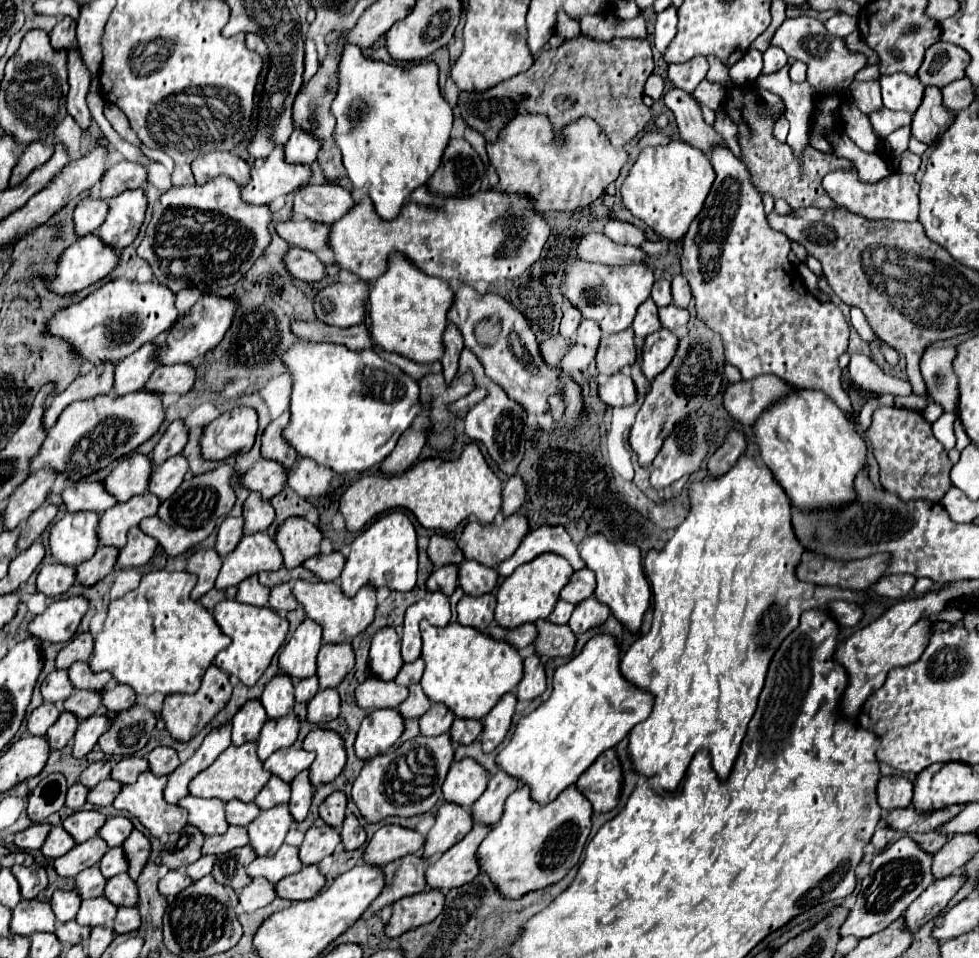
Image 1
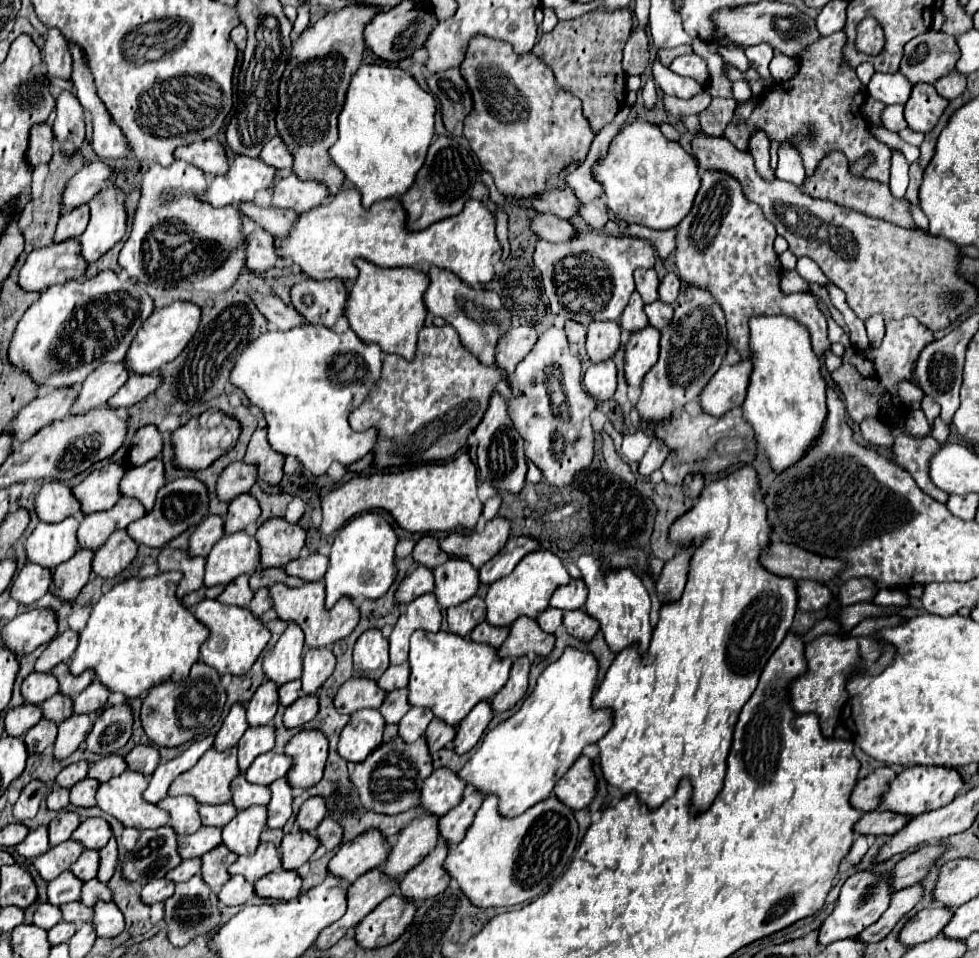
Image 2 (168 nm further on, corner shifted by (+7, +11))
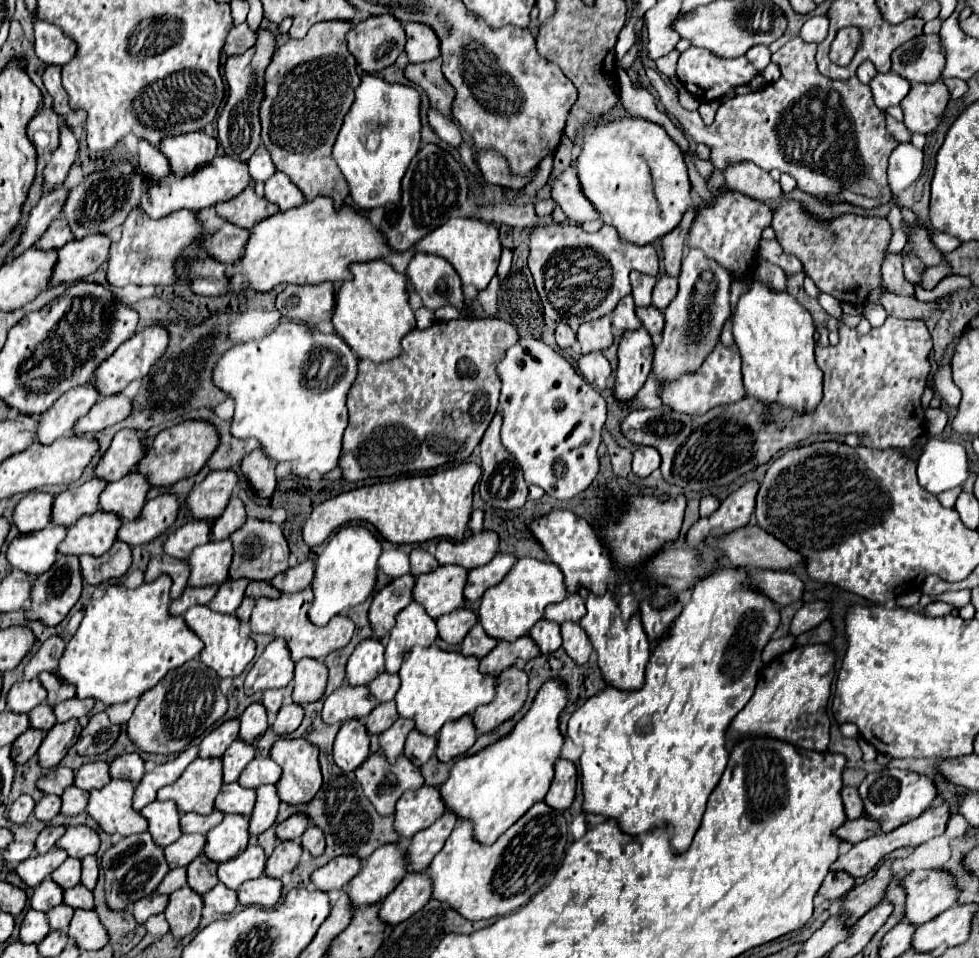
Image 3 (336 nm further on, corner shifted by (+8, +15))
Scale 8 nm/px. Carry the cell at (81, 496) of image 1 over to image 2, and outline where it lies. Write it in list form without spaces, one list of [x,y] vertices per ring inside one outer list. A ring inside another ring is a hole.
[[[50,480],[44,482],[34,500],[34,512],[40,522],[56,524],[68,516],[80,518],[78,500],[74,500],[70,488],[64,482]]]

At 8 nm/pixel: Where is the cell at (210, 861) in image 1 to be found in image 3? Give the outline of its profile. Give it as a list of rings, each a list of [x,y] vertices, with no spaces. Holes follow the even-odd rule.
[[[173,868],[173,870],[169,870],[169,874],[163,878],[163,882],[159,884],[157,892],[159,892],[159,894],[171,894],[171,892],[175,892],[175,890],[181,888],[181,886],[187,886],[185,868]]]

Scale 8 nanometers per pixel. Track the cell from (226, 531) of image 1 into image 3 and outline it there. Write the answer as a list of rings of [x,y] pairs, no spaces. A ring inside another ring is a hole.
[[[191,520],[185,526],[177,528],[165,542],[165,554],[179,558],[179,560],[187,560],[189,552],[193,552],[193,548],[209,542],[209,528],[211,524],[207,520]]]

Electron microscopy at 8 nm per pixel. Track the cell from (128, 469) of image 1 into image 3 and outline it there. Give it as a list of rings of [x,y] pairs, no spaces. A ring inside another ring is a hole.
[[[91,478],[89,482],[61,492],[53,502],[53,524],[73,526],[81,516],[99,510],[99,494],[105,490],[107,480]]]

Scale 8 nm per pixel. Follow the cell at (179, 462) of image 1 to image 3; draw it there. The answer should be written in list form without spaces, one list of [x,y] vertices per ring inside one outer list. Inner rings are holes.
[[[135,468],[121,480],[107,484],[107,488],[103,490],[103,494],[99,498],[101,510],[115,512],[123,520],[135,520],[147,502],[149,488],[151,488],[149,478],[143,476],[141,472],[137,472],[137,468]]]

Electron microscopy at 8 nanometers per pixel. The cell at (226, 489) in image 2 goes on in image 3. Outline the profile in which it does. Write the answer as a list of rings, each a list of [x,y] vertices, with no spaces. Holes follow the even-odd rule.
[[[233,470],[209,472],[207,478],[201,484],[197,484],[187,498],[193,518],[213,522],[217,516],[221,516],[223,508],[227,508],[231,500],[237,482],[239,476]]]

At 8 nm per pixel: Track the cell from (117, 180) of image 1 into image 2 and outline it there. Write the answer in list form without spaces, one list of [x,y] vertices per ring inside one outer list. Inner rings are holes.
[[[92,162],[84,166],[80,172],[76,172],[70,182],[66,184],[62,192],[62,210],[70,210],[76,206],[82,206],[92,200],[92,196],[98,194],[100,184],[110,178],[112,170],[104,162]]]

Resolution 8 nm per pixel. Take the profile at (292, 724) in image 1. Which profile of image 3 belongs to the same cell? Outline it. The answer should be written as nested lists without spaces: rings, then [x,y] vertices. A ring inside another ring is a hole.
[[[235,740],[223,756],[223,782],[235,782],[239,774],[245,770],[245,766],[255,758],[255,752],[257,752],[255,744]]]

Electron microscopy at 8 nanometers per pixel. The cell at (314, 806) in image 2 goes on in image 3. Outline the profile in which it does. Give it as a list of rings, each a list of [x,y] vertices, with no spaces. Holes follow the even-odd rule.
[[[293,814],[293,816],[289,816],[285,822],[281,822],[277,826],[277,836],[281,840],[297,840],[297,838],[301,838],[301,834],[305,832],[307,826],[309,826],[309,822],[305,820],[305,816]]]

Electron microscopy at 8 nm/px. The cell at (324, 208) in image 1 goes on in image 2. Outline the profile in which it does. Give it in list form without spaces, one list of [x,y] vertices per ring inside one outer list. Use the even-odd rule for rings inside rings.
[[[294,174],[282,178],[274,186],[272,204],[276,208],[290,208],[294,212],[308,212],[328,198],[326,186],[318,182],[300,182]]]

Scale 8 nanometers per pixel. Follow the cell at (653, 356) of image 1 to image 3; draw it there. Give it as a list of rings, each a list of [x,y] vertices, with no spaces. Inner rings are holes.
[[[645,328],[625,332],[619,342],[619,376],[615,374],[615,398],[625,402],[635,398],[651,372],[653,340]]]

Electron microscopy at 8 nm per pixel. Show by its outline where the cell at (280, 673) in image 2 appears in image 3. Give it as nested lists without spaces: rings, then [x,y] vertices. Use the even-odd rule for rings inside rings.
[[[275,638],[249,670],[245,692],[253,694],[257,690],[285,688],[293,680],[293,668],[295,662],[289,656],[289,648],[285,648],[285,640]]]

